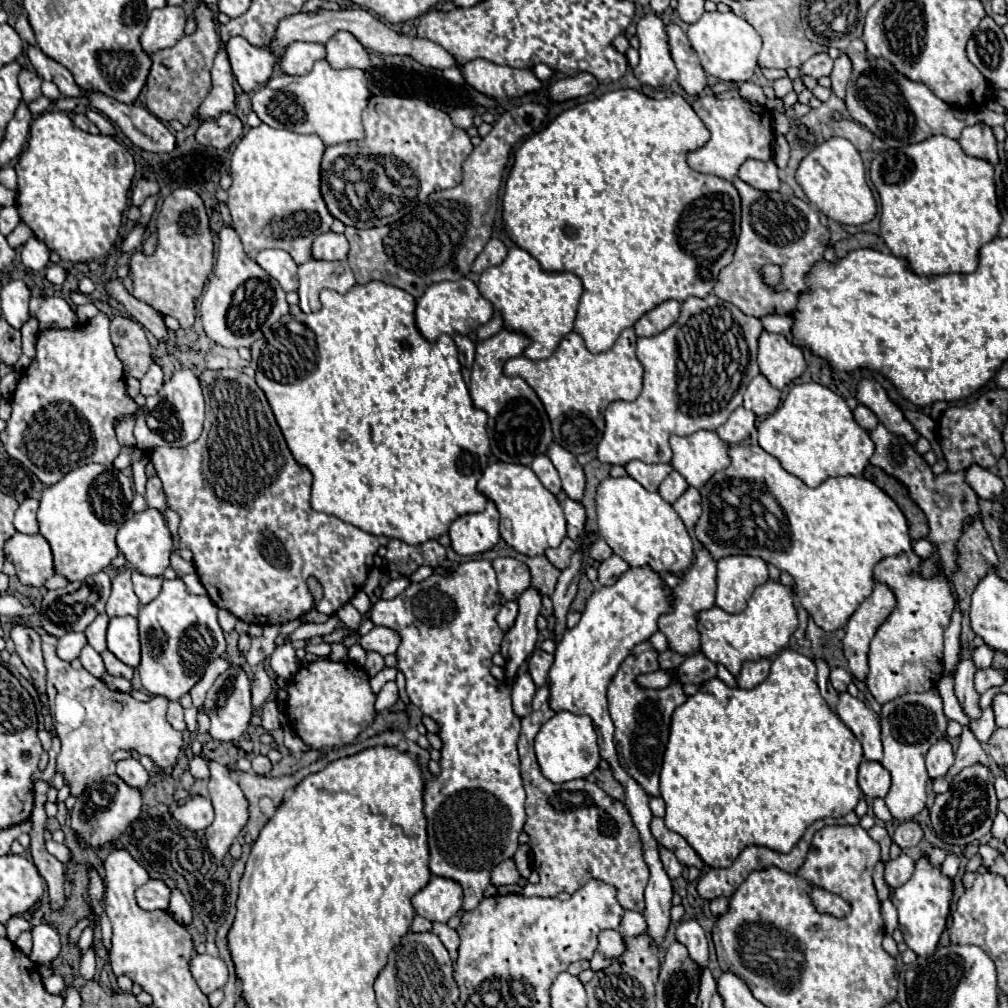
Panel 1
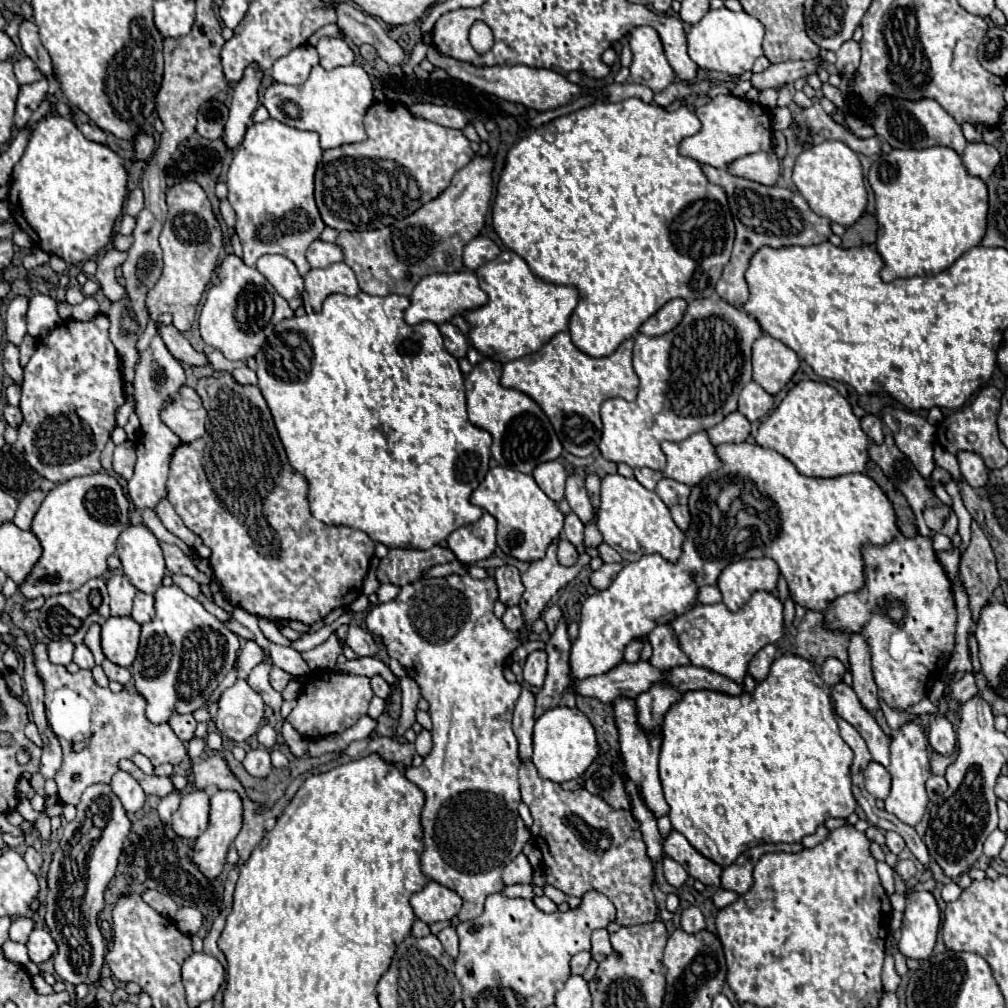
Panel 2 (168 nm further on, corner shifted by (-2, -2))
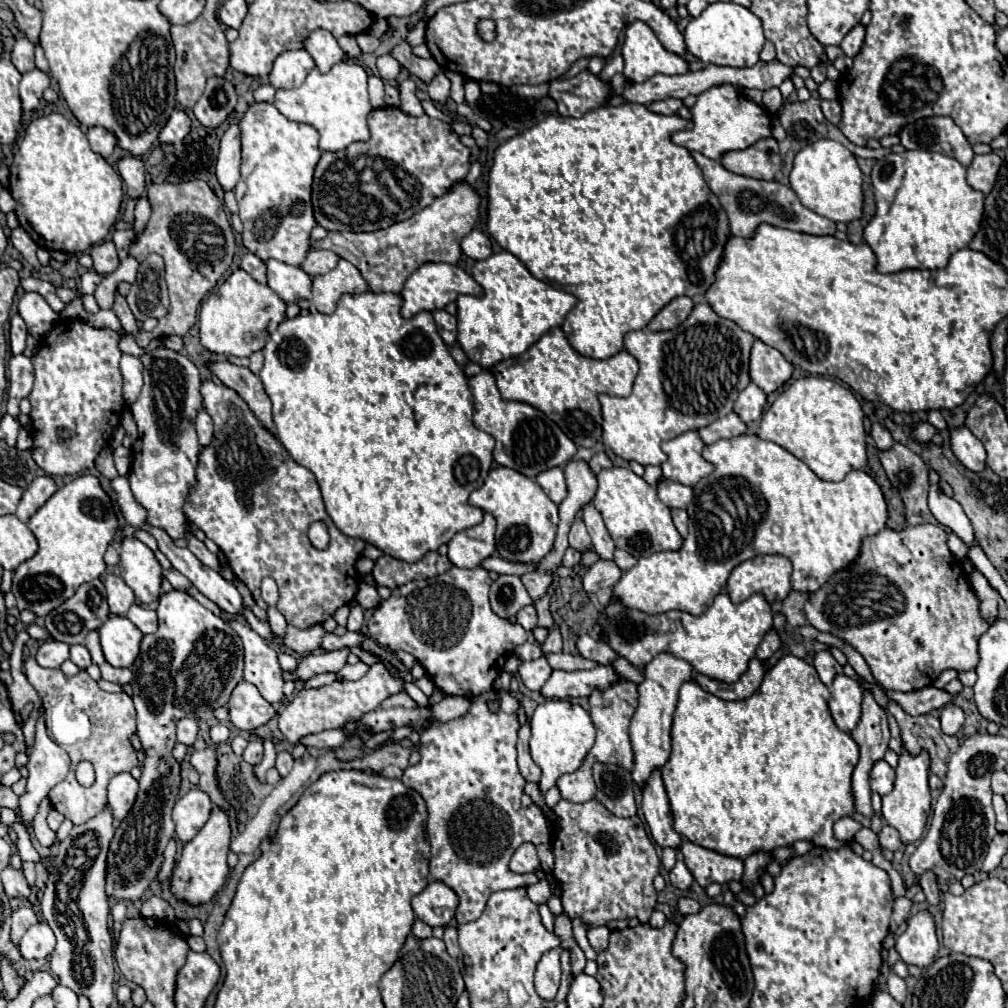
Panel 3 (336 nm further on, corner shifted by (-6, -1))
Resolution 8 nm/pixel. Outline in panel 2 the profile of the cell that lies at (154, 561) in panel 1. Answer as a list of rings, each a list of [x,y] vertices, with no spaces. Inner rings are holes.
[[[127,526],[117,540],[117,556],[131,584],[147,594],[155,594],[165,576],[165,556],[155,534],[145,526]]]

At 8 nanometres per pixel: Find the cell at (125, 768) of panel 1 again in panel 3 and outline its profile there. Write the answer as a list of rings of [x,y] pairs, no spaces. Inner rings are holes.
[[[119,773],[111,779],[109,787],[107,787],[107,805],[113,813],[113,819],[117,821],[123,821],[129,813],[129,809],[133,807],[135,803],[135,797],[137,797],[137,781],[131,777],[131,773]]]

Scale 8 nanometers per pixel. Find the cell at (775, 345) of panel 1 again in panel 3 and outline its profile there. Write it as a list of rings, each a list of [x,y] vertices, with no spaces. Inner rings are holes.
[[[755,341],[751,349],[751,363],[749,363],[749,375],[755,385],[759,385],[767,395],[777,391],[785,381],[789,381],[793,373],[793,365],[785,361],[785,357],[765,345],[763,341]]]

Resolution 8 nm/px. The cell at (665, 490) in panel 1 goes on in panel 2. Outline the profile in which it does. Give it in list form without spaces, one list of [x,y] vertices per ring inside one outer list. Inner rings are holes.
[[[661,478],[655,486],[657,496],[667,504],[667,506],[675,506],[675,504],[687,504],[689,500],[689,486],[681,484],[677,480],[671,478]]]

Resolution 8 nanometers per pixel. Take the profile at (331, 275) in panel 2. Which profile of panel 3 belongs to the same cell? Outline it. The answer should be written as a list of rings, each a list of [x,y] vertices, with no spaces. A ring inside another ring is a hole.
[[[339,259],[339,265],[333,271],[313,279],[313,303],[319,313],[333,313],[343,293],[365,291],[369,291],[367,281],[361,277],[359,269],[345,259]]]

